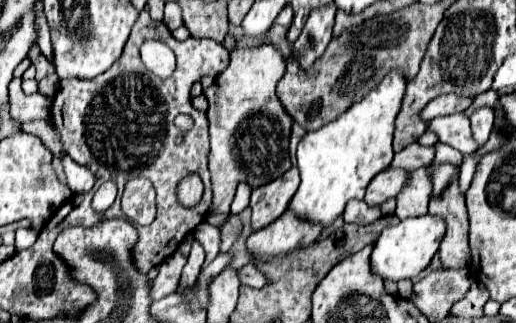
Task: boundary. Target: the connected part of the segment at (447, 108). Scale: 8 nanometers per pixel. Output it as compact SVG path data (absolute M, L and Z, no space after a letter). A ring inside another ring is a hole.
M440 95L440 97L432 99L432 101L422 109L420 117L422 117L422 121L430 121L430 117L460 113L460 111L464 111L470 103L472 103L472 99L468 99L468 97L458 97L458 95Z

